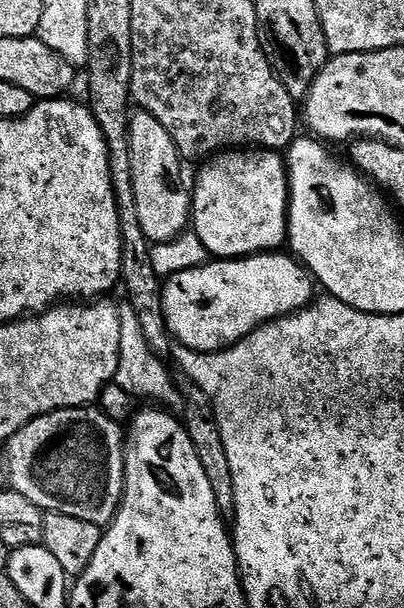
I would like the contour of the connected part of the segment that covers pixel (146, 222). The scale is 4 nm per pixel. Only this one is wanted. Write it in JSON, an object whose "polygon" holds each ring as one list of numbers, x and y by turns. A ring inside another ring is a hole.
{"polygon":[[139,112,131,120,131,159,133,160,133,196,137,196,137,216,141,220,141,228,151,243,173,241,188,229,191,222,192,191,183,183,183,166,179,150,173,144,169,132,153,120,153,116]]}

